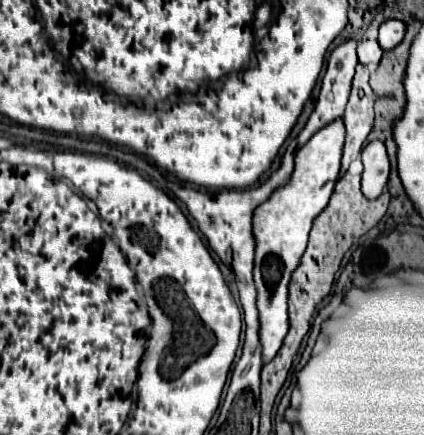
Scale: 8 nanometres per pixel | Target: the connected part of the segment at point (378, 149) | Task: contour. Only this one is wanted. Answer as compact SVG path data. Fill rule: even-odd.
M381 140L369 142L361 152L361 160L363 160L363 166L365 166L363 178L361 178L361 190L363 190L365 198L375 200L385 190L389 170L391 170L385 144Z

